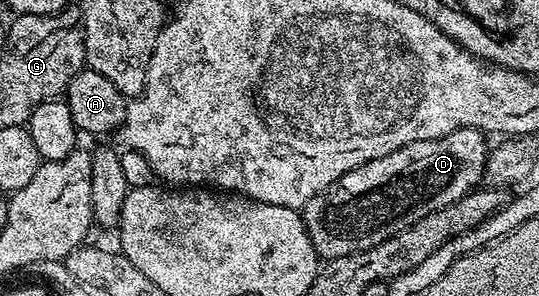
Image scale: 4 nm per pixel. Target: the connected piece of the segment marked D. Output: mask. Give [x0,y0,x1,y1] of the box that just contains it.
[300,129,488,258]

